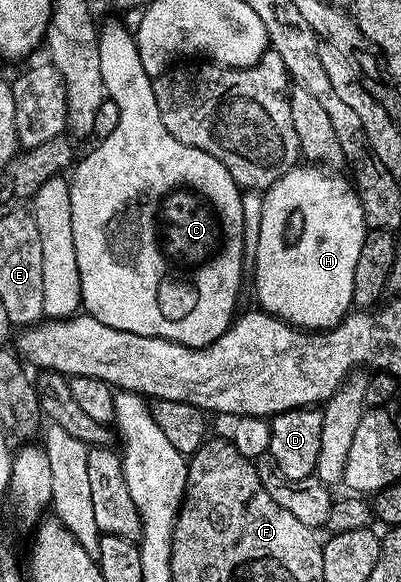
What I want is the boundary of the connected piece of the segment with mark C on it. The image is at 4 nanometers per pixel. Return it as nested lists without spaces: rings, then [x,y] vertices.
[[[108,22],[99,27],[98,33],[100,35],[100,43],[98,44],[98,60],[102,60],[102,80],[104,81],[104,88],[107,97],[113,98],[118,104],[118,128],[114,132],[110,132],[110,136],[99,139],[98,144],[88,155],[85,156],[84,161],[77,161],[74,166],[74,173],[70,176],[70,212],[72,213],[72,223],[74,224],[74,248],[78,252],[78,276],[84,281],[82,284],[82,296],[80,301],[83,309],[87,313],[92,314],[98,320],[102,320],[102,324],[106,324],[110,328],[118,328],[119,330],[132,330],[138,336],[150,336],[151,338],[165,338],[171,342],[177,342],[183,346],[208,346],[212,342],[218,340],[218,336],[222,336],[228,331],[229,326],[234,321],[234,315],[237,313],[236,301],[240,298],[240,285],[246,279],[246,273],[243,270],[243,222],[242,222],[242,200],[241,187],[236,185],[236,181],[230,176],[230,172],[226,172],[226,168],[218,160],[214,160],[214,156],[210,156],[210,152],[202,152],[202,148],[194,148],[190,144],[182,144],[182,140],[174,140],[174,136],[170,136],[170,132],[166,132],[166,124],[162,124],[162,116],[158,116],[158,104],[154,100],[154,88],[152,87],[152,77],[146,72],[146,68],[142,68],[142,56],[138,56],[140,43],[120,22]]]

